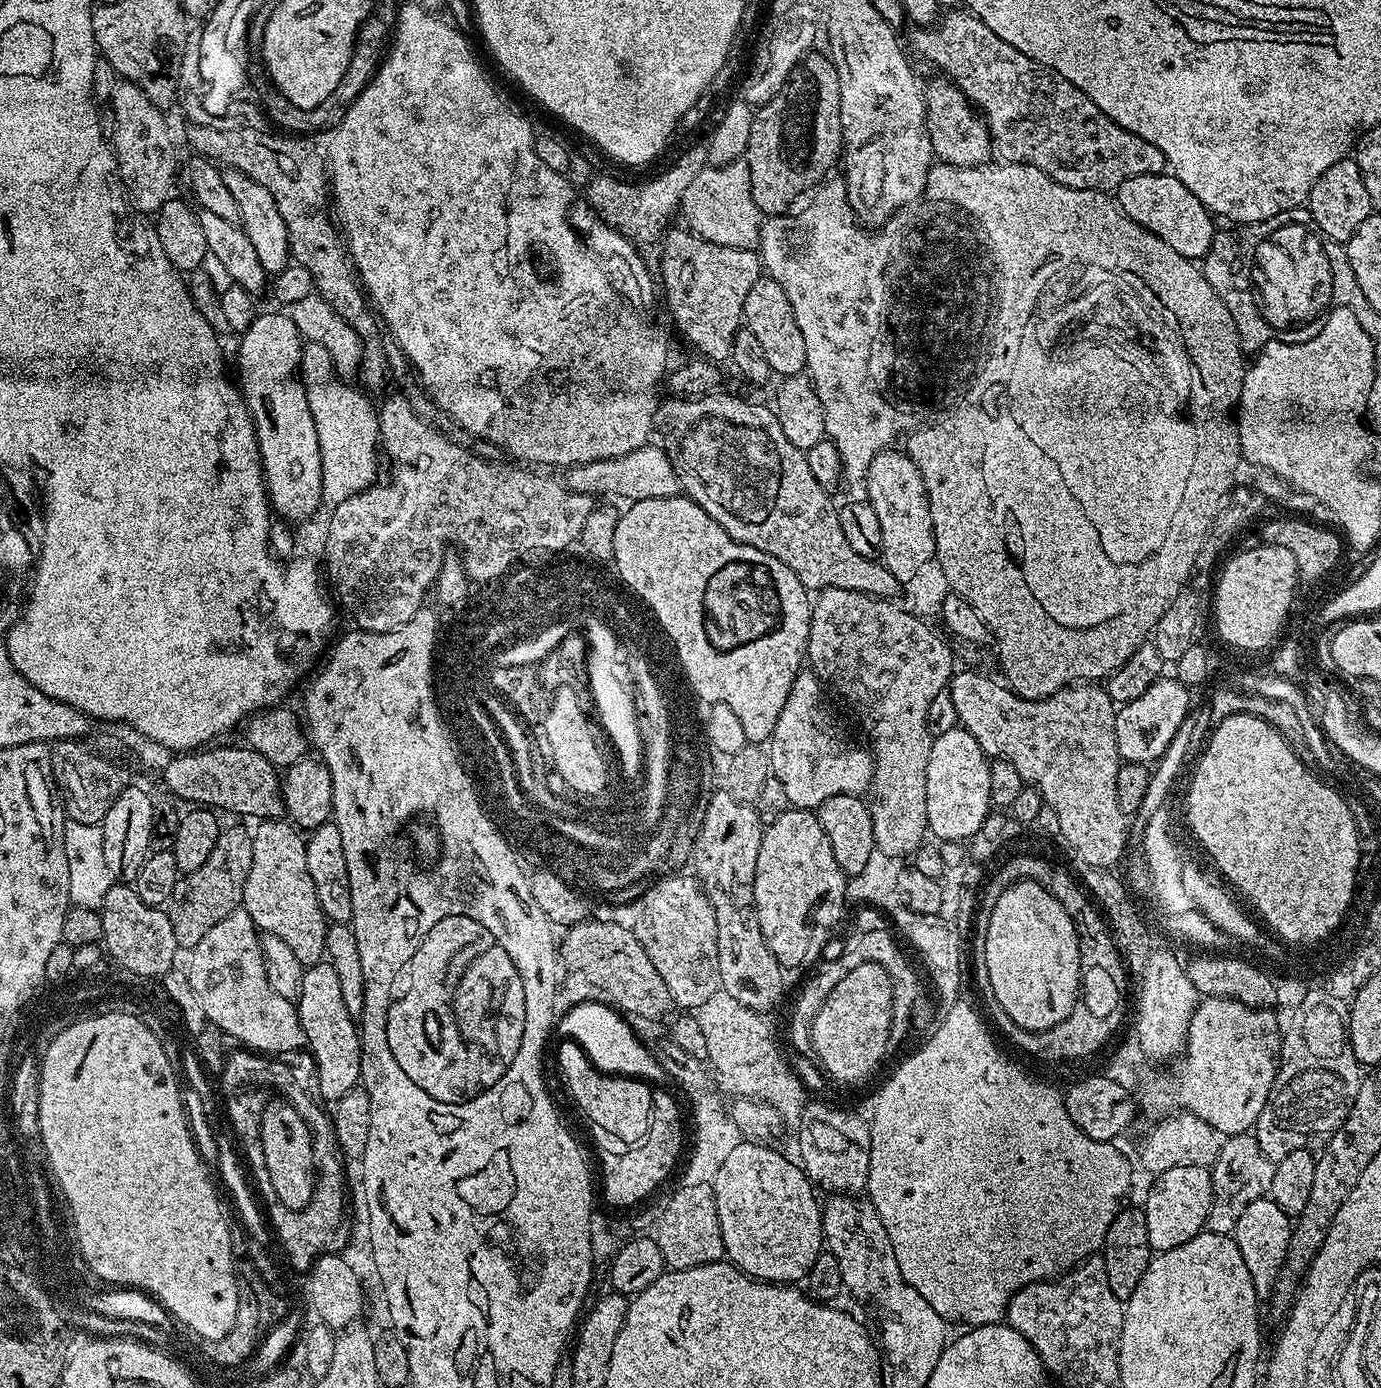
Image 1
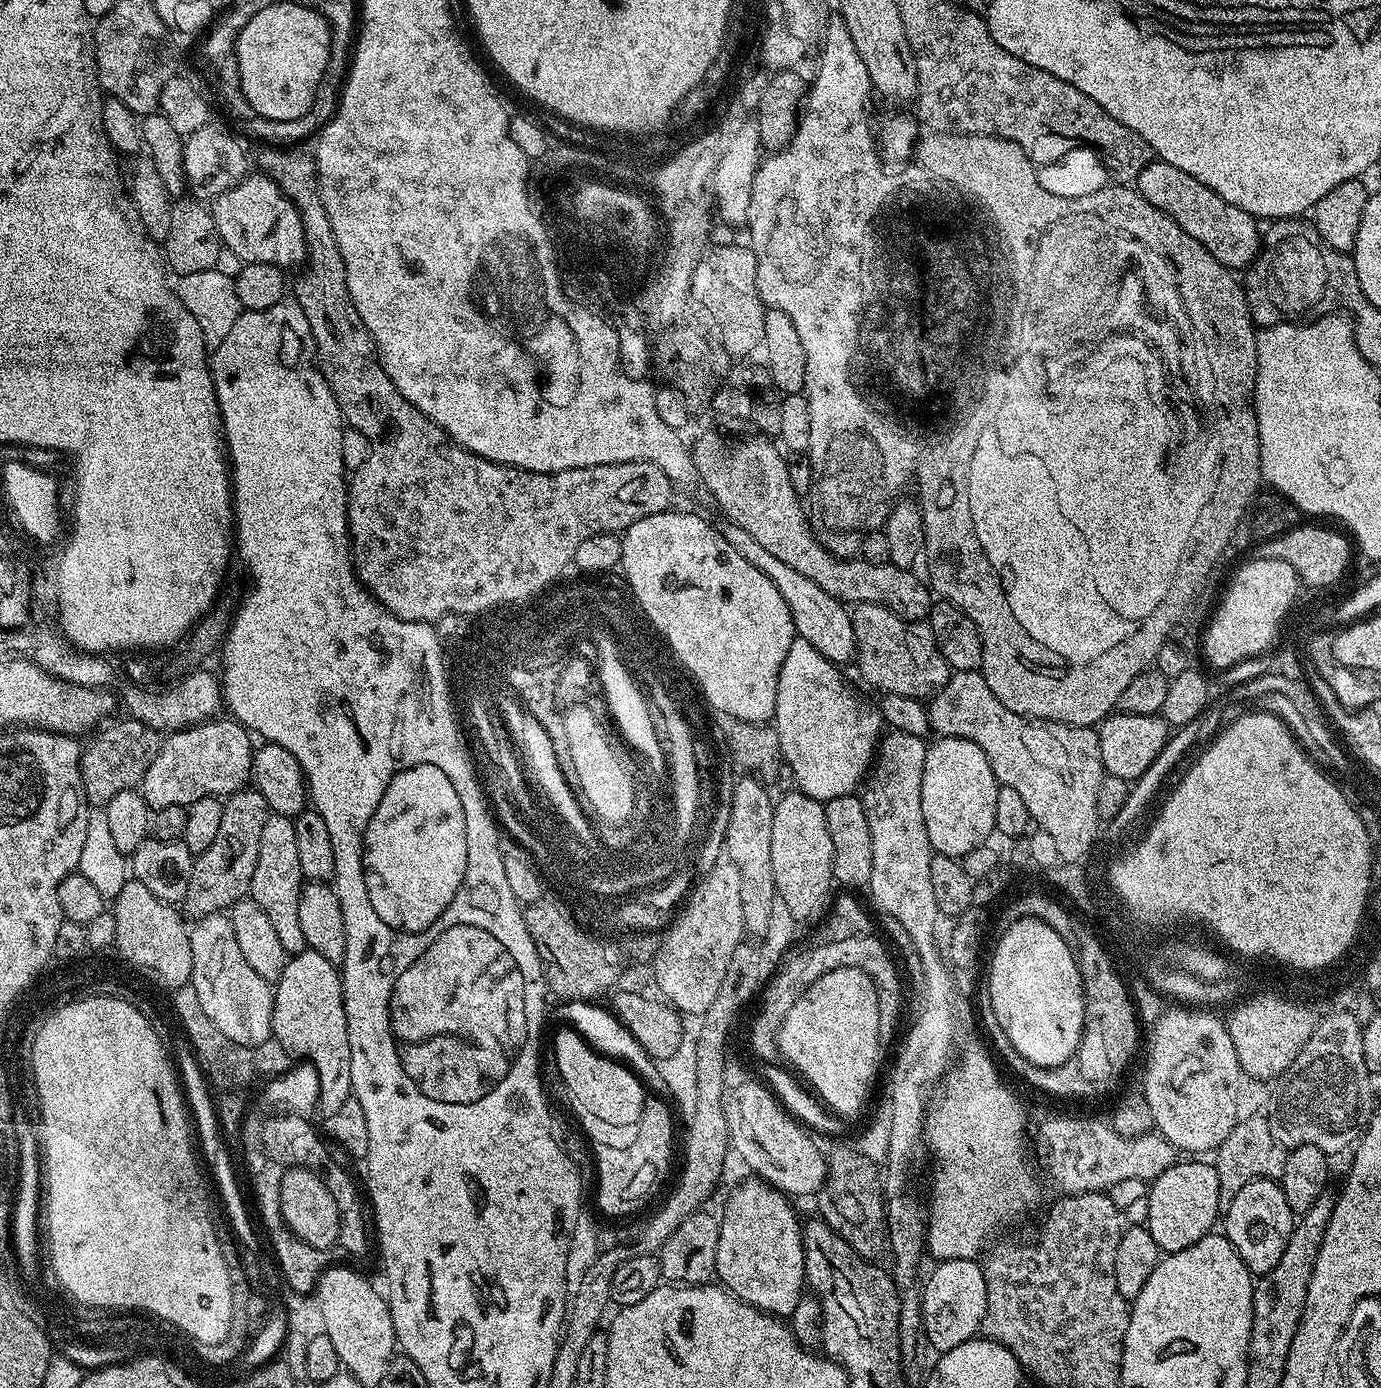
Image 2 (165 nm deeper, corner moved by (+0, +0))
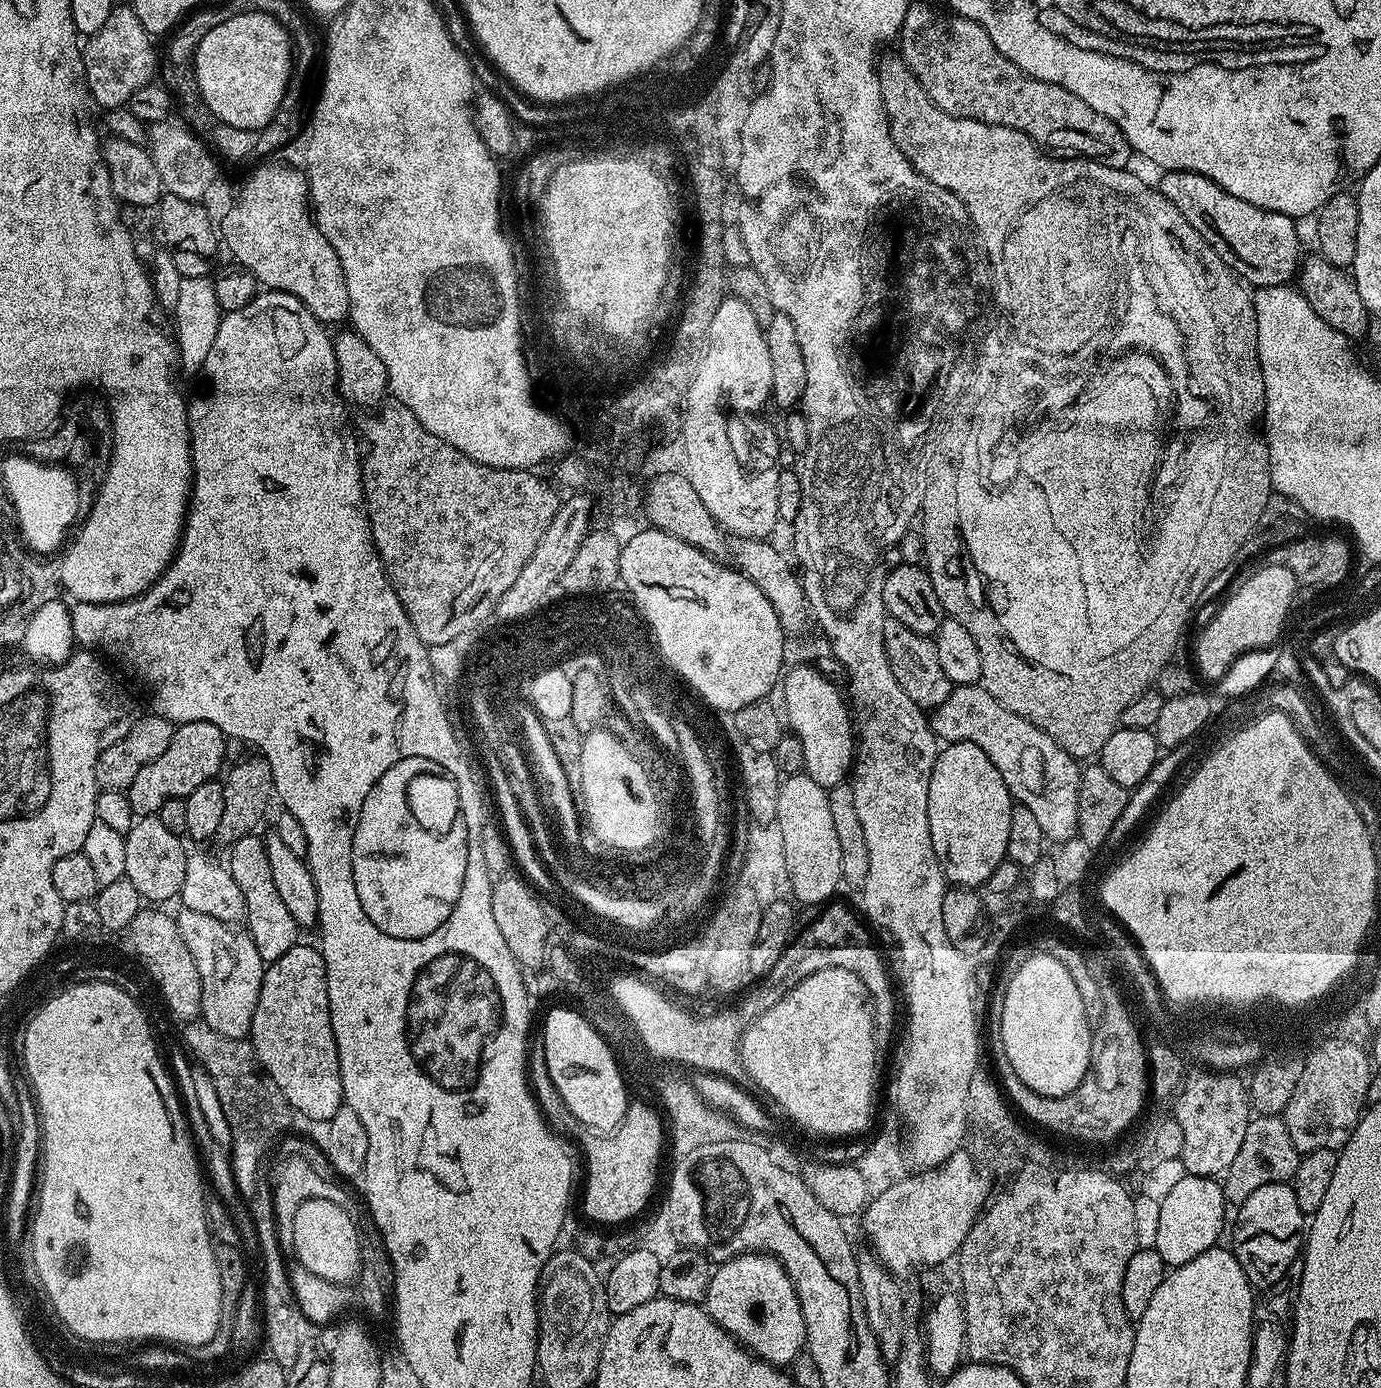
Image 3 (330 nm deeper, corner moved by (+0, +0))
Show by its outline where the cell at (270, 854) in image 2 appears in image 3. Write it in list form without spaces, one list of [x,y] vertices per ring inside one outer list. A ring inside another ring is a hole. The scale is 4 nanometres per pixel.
[[[259,835],[243,836],[231,844],[232,852],[226,859],[228,873],[238,882],[238,890],[242,890],[244,899],[244,919],[248,937],[254,942],[254,950],[265,962],[282,958],[286,950],[298,943],[298,925],[294,922],[294,914],[286,910],[278,889],[274,886],[274,877],[270,875],[270,862],[266,859],[266,846]]]

